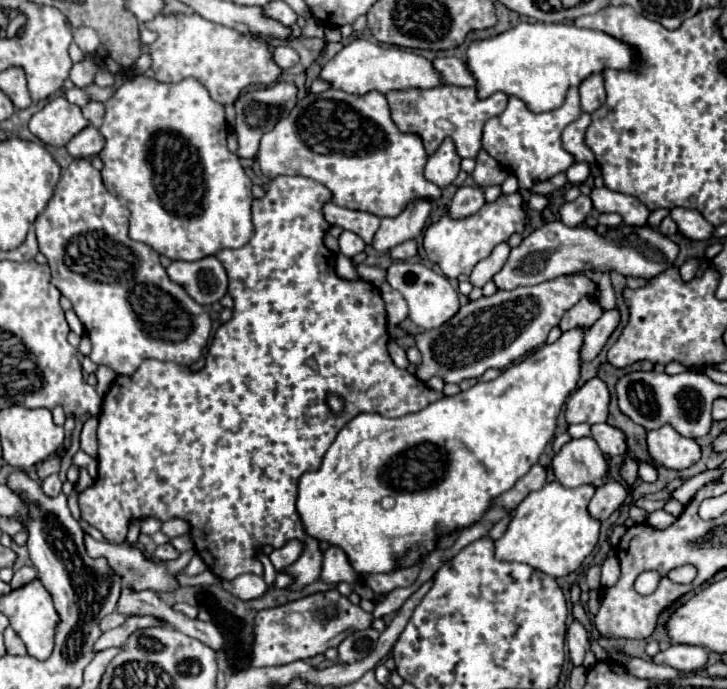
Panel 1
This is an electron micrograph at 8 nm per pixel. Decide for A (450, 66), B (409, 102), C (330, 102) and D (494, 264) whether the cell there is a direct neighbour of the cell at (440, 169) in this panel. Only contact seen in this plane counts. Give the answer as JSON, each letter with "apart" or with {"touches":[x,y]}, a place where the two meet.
{"A":"apart","B":{"touches":[454,145]},"C":{"touches":[426,176]},"D":"apart"}

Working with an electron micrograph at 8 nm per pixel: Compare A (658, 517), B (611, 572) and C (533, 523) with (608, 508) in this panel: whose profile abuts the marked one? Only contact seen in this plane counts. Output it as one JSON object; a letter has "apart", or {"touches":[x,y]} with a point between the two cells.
{"A":"apart","B":"apart","C":{"touches":[588,504]}}

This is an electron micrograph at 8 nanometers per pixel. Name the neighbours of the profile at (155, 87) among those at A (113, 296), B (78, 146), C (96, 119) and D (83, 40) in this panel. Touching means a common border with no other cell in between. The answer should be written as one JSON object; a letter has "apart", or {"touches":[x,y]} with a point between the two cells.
{"A":{"touches":[129,216]},"B":{"touches":[103,141]},"C":{"touches":[104,115]},"D":"apart"}

